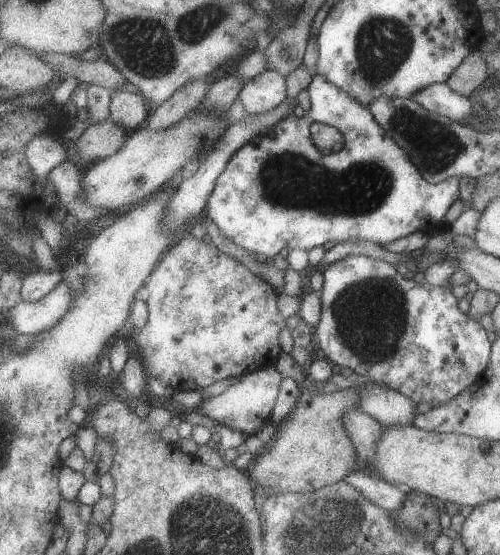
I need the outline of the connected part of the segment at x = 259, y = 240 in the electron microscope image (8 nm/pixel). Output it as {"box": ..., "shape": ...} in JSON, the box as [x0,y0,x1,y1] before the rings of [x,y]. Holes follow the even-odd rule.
{"box":[204,75,459,260],"shape":[[[314,75],[307,89],[310,107],[303,116],[298,118],[290,112],[278,119],[268,132],[257,134],[239,146],[217,174],[204,214],[226,238],[248,252],[263,254],[269,260],[282,248],[308,251],[328,240],[335,243],[370,240],[383,247],[416,230],[433,235],[449,227],[444,214],[459,198],[459,177],[448,177],[434,185],[426,182],[410,157],[380,128],[366,105],[348,97],[322,75]],[[312,122],[337,128],[344,138],[344,146],[333,153],[320,152],[308,132]]]}

